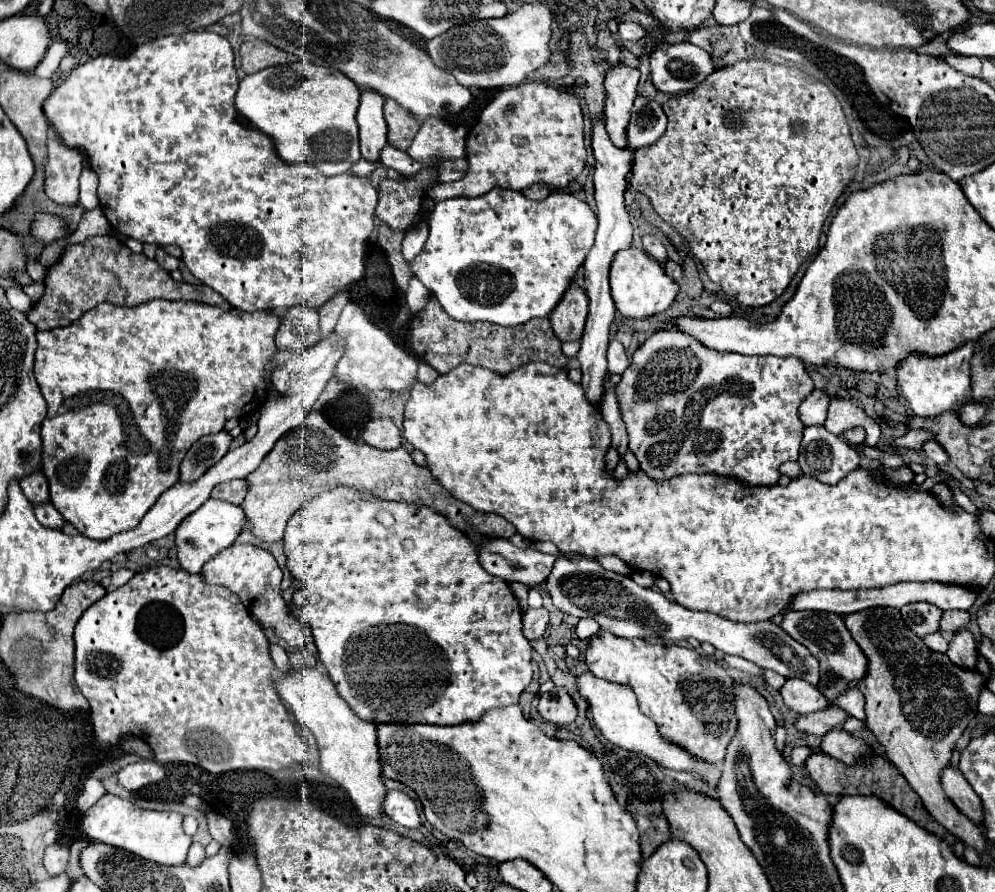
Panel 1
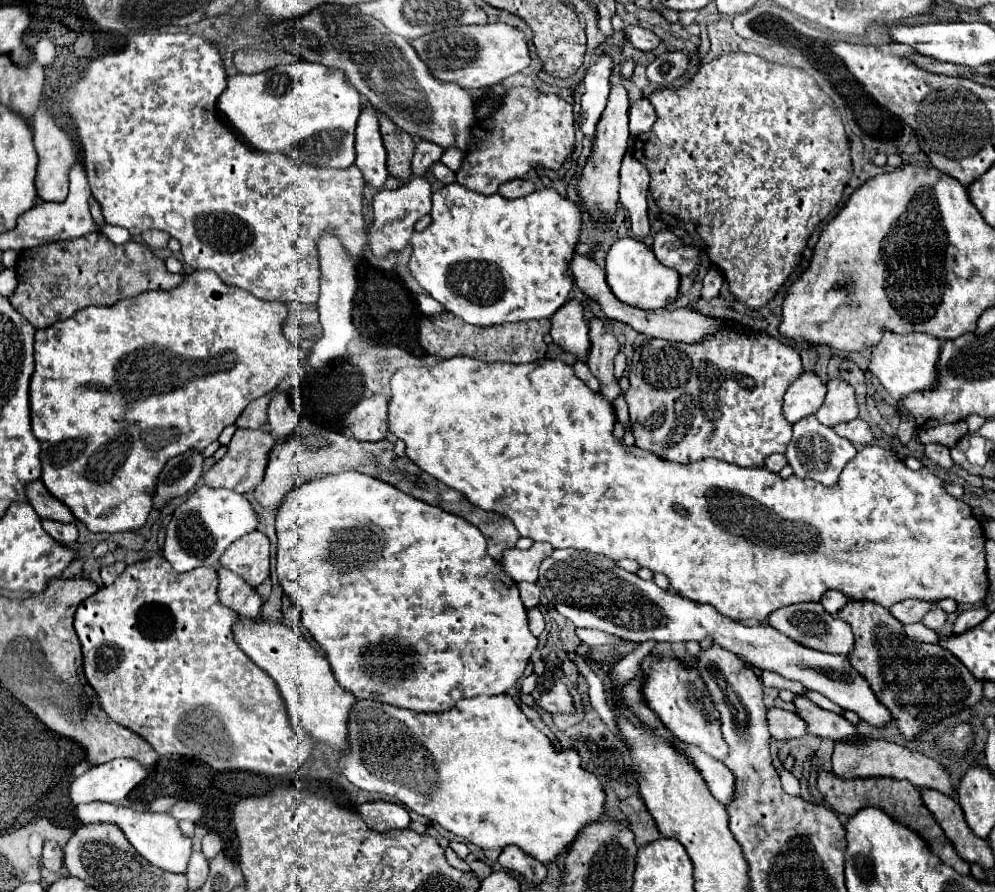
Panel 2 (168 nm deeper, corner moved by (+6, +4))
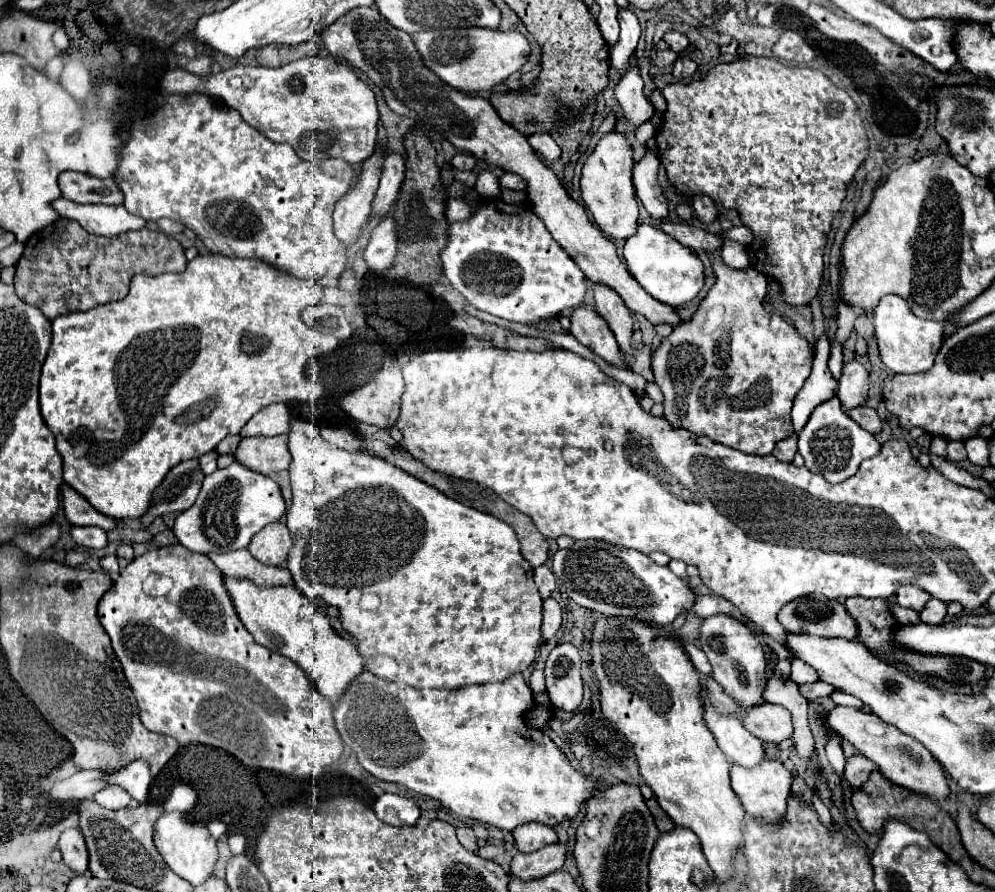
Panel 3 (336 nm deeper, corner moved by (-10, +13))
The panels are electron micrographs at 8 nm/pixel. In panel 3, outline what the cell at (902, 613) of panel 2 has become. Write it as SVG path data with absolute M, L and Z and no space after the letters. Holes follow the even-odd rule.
M902 585L900 591L896 591L896 601L902 605L902 607L910 607L910 609L916 609L920 611L926 601L930 599L930 595L914 585Z

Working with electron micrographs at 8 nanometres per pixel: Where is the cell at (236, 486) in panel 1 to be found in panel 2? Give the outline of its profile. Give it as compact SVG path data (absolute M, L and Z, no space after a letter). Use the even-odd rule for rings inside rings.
M238 428L236 434L232 436L232 442L228 446L226 456L222 460L218 460L204 474L206 486L210 486L210 488L228 488L228 490L234 490L238 494L246 494L246 492L254 490L264 478L264 470L266 470L266 464L268 464L268 452L270 452L272 446L274 446L274 438L268 432Z

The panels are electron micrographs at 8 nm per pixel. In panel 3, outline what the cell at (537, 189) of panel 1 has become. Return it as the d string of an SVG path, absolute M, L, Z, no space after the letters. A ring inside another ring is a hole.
M504 173L500 177L500 187L502 189L514 189L514 191L524 191L526 189L526 181L516 175L516 173Z

